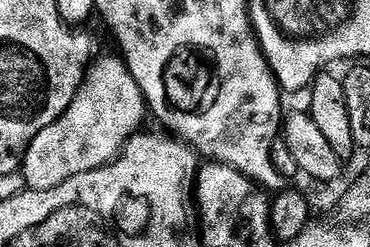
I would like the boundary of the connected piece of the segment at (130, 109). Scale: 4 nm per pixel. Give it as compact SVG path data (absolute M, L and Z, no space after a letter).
M119 56L116 57L106 57L102 61L97 60L95 62L95 65L85 78L84 85L80 88L78 96L72 101L67 112L65 112L59 120L51 124L50 127L40 132L37 138L34 139L30 147L27 149L27 154L24 157L24 164L22 166L22 174L26 180L27 186L33 192L38 190L52 190L54 186L60 186L72 177L77 177L80 174L86 174L92 170L98 170L101 169L101 167L108 165L109 162L114 161L119 157L121 150L125 147L125 145L127 145L129 138L135 136L136 133L141 130L141 127L143 126L141 124L144 121L144 117L147 118L148 115L147 100L144 97L144 93L141 91L141 88L138 87L137 81L132 75L131 70L129 70L127 62Z

